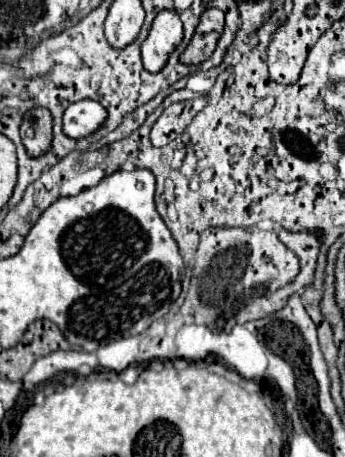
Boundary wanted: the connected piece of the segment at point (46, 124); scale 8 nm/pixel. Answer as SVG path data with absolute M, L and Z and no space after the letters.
M35 107L25 113L21 123L21 139L31 157L37 157L49 149L51 127L53 127L53 117L47 109Z

